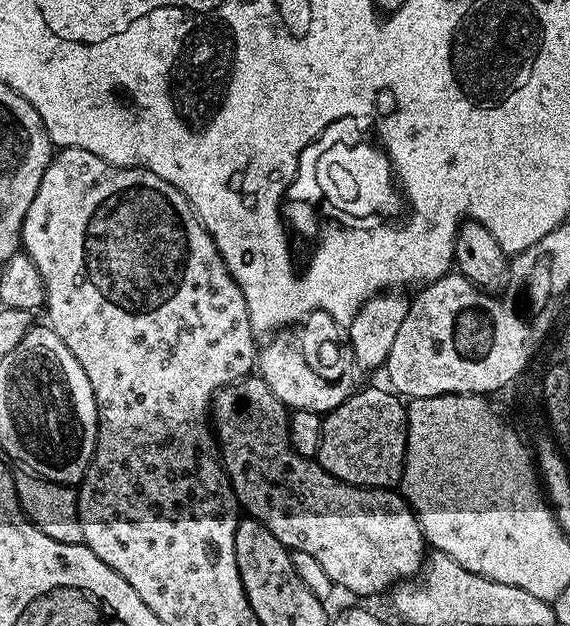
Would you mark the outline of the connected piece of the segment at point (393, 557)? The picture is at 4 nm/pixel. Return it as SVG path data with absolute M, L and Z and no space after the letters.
M260 377L240 379L237 383L232 383L230 387L224 387L222 391L218 391L213 396L211 426L215 432L221 463L225 466L229 484L233 486L233 492L237 498L240 510L248 518L258 519L263 525L267 525L267 529L271 529L271 533L275 533L275 537L282 545L288 547L290 552L302 551L303 553L308 553L325 570L327 577L331 577L334 588L341 590L342 587L343 590L350 591L353 595L377 595L380 591L386 590L385 592L388 592L394 585L414 578L417 572L421 570L421 565L425 561L427 544L425 542L425 534L422 533L421 526L417 520L417 514L413 512L413 508L410 507L404 494L398 493L393 489L356 487L350 483L344 483L336 479L331 473L323 470L320 463L295 453L295 449L289 440L290 414L290 408L285 407L283 401L279 401L279 397L275 397L275 393L271 393L269 386Z

